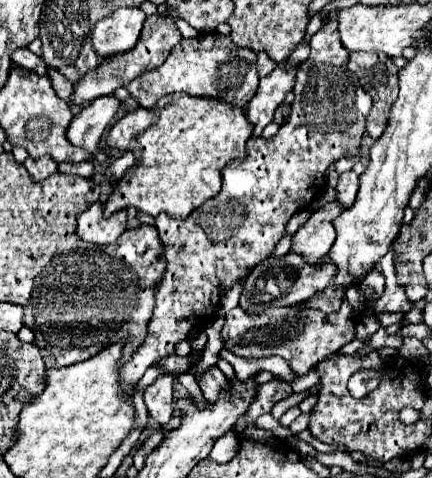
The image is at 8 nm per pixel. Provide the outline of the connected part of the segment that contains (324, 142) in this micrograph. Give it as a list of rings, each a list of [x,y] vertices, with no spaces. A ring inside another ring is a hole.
[[[335,22],[323,24],[323,28],[311,38],[311,44],[309,44],[309,46],[311,46],[311,54],[309,54],[309,58],[307,58],[307,64],[299,64],[299,66],[297,66],[295,86],[293,86],[295,100],[293,100],[293,104],[291,104],[291,114],[289,114],[287,122],[279,128],[279,132],[277,132],[273,138],[269,138],[269,140],[265,140],[265,138],[251,138],[251,140],[247,142],[247,156],[245,156],[245,158],[239,158],[239,160],[231,160],[231,162],[223,168],[223,172],[221,172],[221,176],[223,176],[223,188],[221,188],[221,192],[219,192],[217,196],[209,198],[209,200],[207,200],[203,206],[199,206],[197,210],[193,210],[185,220],[173,220],[173,218],[169,218],[167,214],[159,214],[159,216],[155,218],[155,228],[157,228],[157,232],[159,232],[159,238],[161,238],[161,244],[163,244],[163,250],[165,250],[167,268],[165,268],[163,278],[161,278],[161,282],[159,282],[159,286],[157,286],[157,294],[155,294],[155,296],[157,296],[157,302],[155,302],[155,310],[153,310],[151,322],[149,322],[149,326],[147,326],[147,338],[145,338],[143,346],[139,346],[139,350],[135,350],[135,354],[131,356],[131,360],[129,360],[129,362],[121,368],[121,372],[119,372],[119,386],[123,386],[123,394],[127,394],[127,392],[133,390],[133,386],[141,380],[141,376],[145,374],[145,370],[147,370],[153,362],[157,362],[159,358],[165,358],[165,356],[173,354],[173,346],[175,346],[179,340],[185,340],[185,338],[189,336],[191,328],[197,328],[199,324],[203,324],[203,318],[201,318],[201,314],[197,314],[197,308],[207,308],[207,320],[211,320],[211,316],[215,314],[215,310],[217,310],[217,306],[219,306],[219,298],[221,298],[227,290],[231,290],[231,286],[233,286],[235,282],[239,282],[243,276],[247,276],[247,272],[249,272],[251,268],[255,268],[255,264],[259,264],[259,262],[263,262],[267,256],[271,256],[273,248],[277,246],[277,242],[279,242],[279,240],[283,238],[283,234],[285,234],[285,224],[289,222],[289,218],[291,218],[295,212],[299,212],[301,208],[305,210],[305,208],[315,200],[315,196],[317,196],[319,192],[323,192],[323,188],[325,188],[325,184],[327,184],[327,182],[325,182],[325,172],[327,172],[329,164],[337,162],[337,160],[343,158],[343,156],[357,156],[357,154],[359,154],[361,138],[363,138],[363,134],[365,134],[365,120],[367,120],[367,116],[369,116],[369,112],[371,112],[371,96],[361,88],[357,76],[347,68],[349,50],[343,50],[343,44],[339,42],[339,32],[335,30]]]

